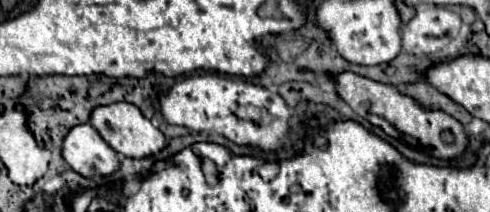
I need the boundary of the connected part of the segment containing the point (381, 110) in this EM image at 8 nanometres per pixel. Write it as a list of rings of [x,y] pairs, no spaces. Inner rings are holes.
[[[341,72],[333,76],[333,84],[337,94],[351,106],[351,110],[355,114],[359,114],[361,118],[369,120],[373,126],[383,128],[389,136],[393,138],[413,138],[415,142],[433,148],[433,156],[441,158],[441,160],[451,160],[455,156],[459,156],[465,146],[467,146],[467,138],[465,138],[465,130],[463,124],[457,122],[453,116],[441,112],[441,110],[423,110],[415,100],[411,100],[409,96],[403,96],[395,86],[387,86],[375,80],[369,80],[365,76],[359,76],[355,72]],[[443,132],[451,132],[453,140],[445,142],[441,138]]]

